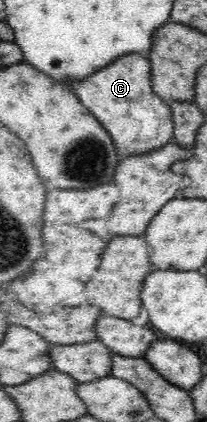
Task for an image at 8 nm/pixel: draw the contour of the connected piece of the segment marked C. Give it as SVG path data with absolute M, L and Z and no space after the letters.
M134 53L119 57L110 65L102 67L97 73L86 77L86 79L73 81L69 89L78 96L78 99L111 135L119 158L153 152L153 149L171 143L174 135L172 111L168 101L163 100L152 88L152 66L150 66L146 56Z

